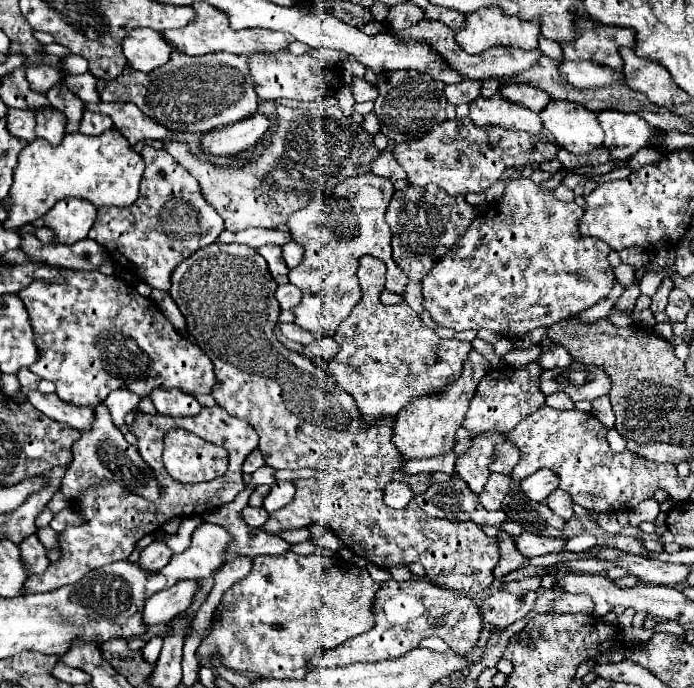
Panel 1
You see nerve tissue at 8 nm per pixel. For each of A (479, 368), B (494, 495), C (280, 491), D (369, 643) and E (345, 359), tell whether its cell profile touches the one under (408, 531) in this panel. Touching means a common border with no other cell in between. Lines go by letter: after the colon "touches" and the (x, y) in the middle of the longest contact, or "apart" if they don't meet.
A: touches (393, 442)
B: apart
C: touches (288, 502)
D: touches (445, 587)
E: touches (359, 409)

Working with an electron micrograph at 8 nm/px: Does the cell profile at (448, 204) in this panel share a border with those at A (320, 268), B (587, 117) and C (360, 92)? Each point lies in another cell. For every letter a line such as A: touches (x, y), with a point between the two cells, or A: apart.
A: touches (390, 239)
B: apart
C: apart

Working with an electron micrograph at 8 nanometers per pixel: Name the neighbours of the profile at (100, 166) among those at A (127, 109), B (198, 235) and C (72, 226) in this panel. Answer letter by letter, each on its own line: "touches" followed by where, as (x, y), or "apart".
A: touches (123, 135)
B: touches (138, 187)
C: touches (73, 197)

